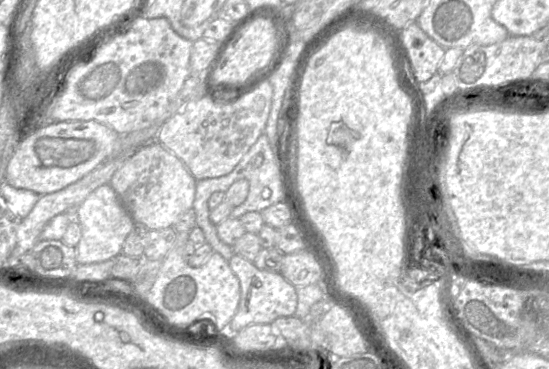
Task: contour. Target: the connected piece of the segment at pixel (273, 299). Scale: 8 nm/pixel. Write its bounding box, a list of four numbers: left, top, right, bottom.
[228,254,297,331]

